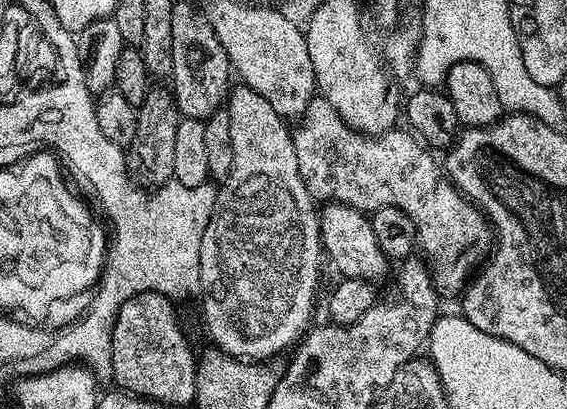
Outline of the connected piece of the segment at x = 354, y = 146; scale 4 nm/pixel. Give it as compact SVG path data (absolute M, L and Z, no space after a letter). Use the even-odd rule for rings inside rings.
M322 97L309 101L297 126L293 131L297 169L301 169L301 181L305 181L311 196L319 201L345 203L364 213L379 207L401 209L415 223L417 247L420 252L423 250L422 258L431 268L431 280L436 291L443 297L458 296L466 288L476 268L488 258L493 247L493 228L487 216L447 178L440 160L438 163L431 156L434 154L410 130L392 129L384 135L363 135L355 131L340 117L337 109L333 109L333 105Z

